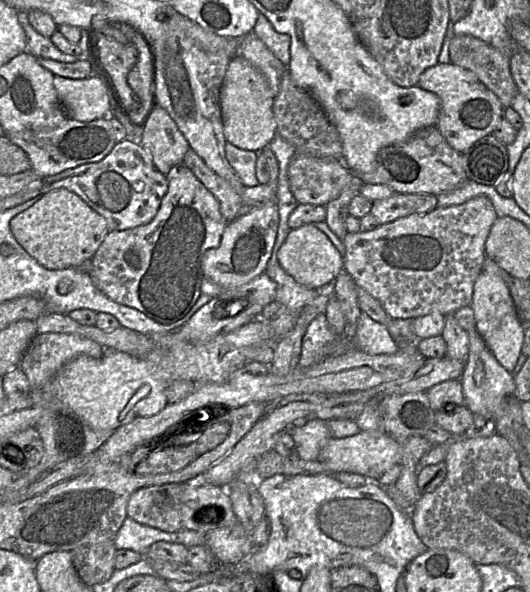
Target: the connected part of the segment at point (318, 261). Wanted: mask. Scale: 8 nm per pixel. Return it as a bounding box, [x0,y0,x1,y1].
[277,224,344,289]

